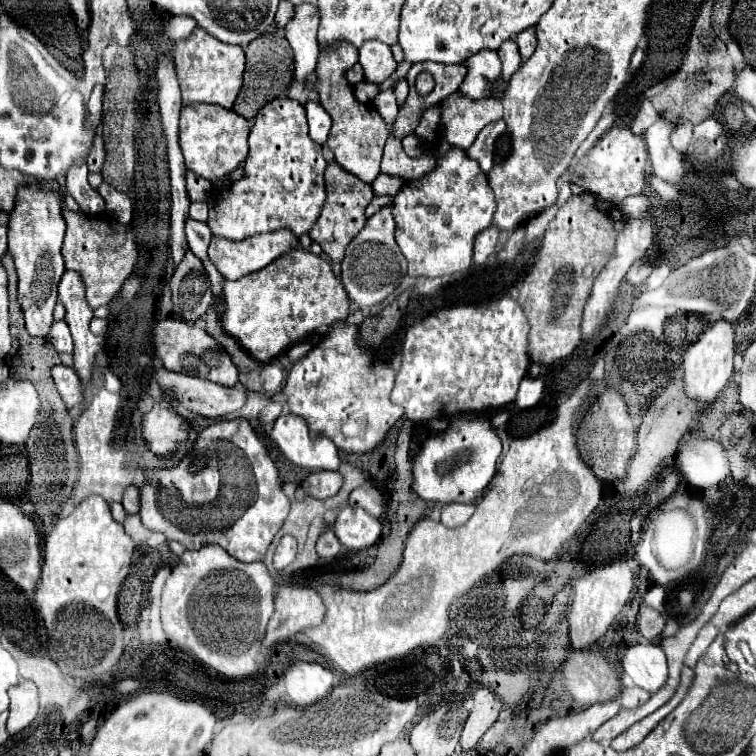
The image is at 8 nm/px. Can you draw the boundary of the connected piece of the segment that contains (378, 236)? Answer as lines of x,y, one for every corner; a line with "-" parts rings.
390,206
382,208
372,218
368,218
362,232
346,248
346,256
342,260
342,284
348,292
350,302
354,302
352,306
362,308
364,312
392,298
406,276
406,262
396,246
394,228
396,224
392,222

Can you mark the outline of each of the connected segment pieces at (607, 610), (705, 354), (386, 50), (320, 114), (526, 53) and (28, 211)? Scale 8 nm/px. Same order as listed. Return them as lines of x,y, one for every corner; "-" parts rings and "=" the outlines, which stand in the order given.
616,560
608,566
598,566
594,570
588,570
580,580
576,580
568,612
570,646
574,650
584,650
598,642
606,634
612,620
620,614
622,606
630,600
632,590
634,590
634,570
626,560
=
716,322
714,326
708,326
698,342
688,346
684,352
684,392
688,398
700,402
700,404
712,404
718,394
726,388
734,366
734,328
730,322
=
368,40
360,48
360,64
364,68
364,76
368,82
382,84
396,70
396,60
392,58
392,50
388,44
=
306,102
306,118
310,126
310,138
316,140
318,144
326,144
332,120
328,118
328,112
318,104
318,102
=
534,28
532,30
524,30
524,34
518,34
516,36
516,44
518,44
518,50
520,50
522,62
526,62
536,50
536,32
534,32
=
38,186
18,188
14,210
8,224
8,252
14,258
18,272
18,302
26,318
26,330
32,336
46,336
54,322
52,312
58,302
58,282
64,274
64,258
60,254
64,238
62,194

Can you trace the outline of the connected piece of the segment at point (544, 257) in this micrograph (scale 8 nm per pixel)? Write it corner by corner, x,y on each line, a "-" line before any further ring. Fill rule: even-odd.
586,194
572,196
564,206
560,206
556,218
548,224
536,264
524,278
518,300
530,322
528,356
532,362
550,368
568,358
580,344
580,318
592,282
612,256
618,228
624,222
626,218
614,204
600,202
594,194
-
584,266
592,266
594,274
586,278
582,272

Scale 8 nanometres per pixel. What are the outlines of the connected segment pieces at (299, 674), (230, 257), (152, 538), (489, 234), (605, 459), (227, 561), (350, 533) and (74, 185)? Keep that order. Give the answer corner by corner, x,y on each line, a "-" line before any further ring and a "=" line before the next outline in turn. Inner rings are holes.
308,662
292,664
284,672
282,680
294,706
314,704
334,688
334,674
320,664
=
276,230
276,232
266,232
266,234
256,234
256,236
250,236
250,238
244,238
244,240
228,240
228,238
222,238
222,236
214,236
212,242
210,242
210,248
208,248
208,256
210,260
214,262
214,266
218,268
218,272
228,278
228,280
238,280
250,272
256,272
264,266
268,266
270,262
274,262
278,256
294,250
294,248
300,248
300,240
298,236
292,232
292,230
=
114,502
110,508
112,508
112,518
126,528
126,534
128,534
136,544
154,548
154,546
160,546
160,544
166,540
166,536
164,536
162,532
148,530
148,528
140,522
140,518
132,518
130,514
126,514
124,508
122,508
122,504
=
494,226
486,228
484,232
480,232
476,236
476,240
474,240
474,262
476,264
482,264
490,254
496,252
498,236
500,236
500,232
=
606,388
586,412
578,428
578,450
582,460
602,482
620,482
626,478
628,464
636,452
636,428
618,390
=
204,546
200,550
186,550
174,566
162,590
162,626
166,636
180,648
196,654
198,660
218,670
220,674
240,680
256,672
256,658
266,634
268,620
274,610
274,582
262,562
238,562
220,546
=
344,506
338,512
334,530
336,530
340,544
346,546
348,550
356,552
362,548
370,548
372,544
378,542
378,538
382,534
382,524
378,518
370,516
362,508
=
86,162
74,164
68,170
68,176
66,176
66,194
70,194
80,204
82,212
88,214
88,216
99,214
105,209
104,199
98,194
98,190
94,190
88,184

